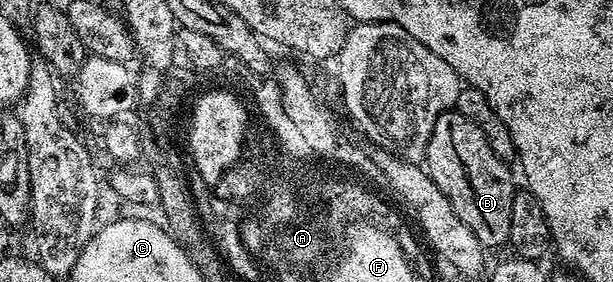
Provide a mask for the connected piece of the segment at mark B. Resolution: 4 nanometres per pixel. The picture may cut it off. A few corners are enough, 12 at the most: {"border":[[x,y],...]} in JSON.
{"border":[[450,110],[435,122],[423,161],[449,190],[449,132],[465,132],[463,222],[484,249],[508,245],[514,169],[483,130]]}

